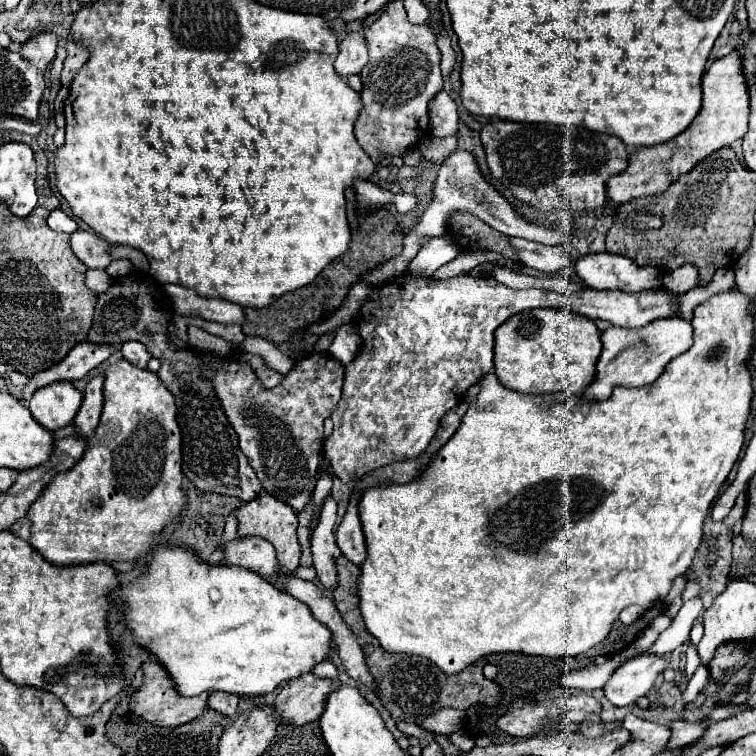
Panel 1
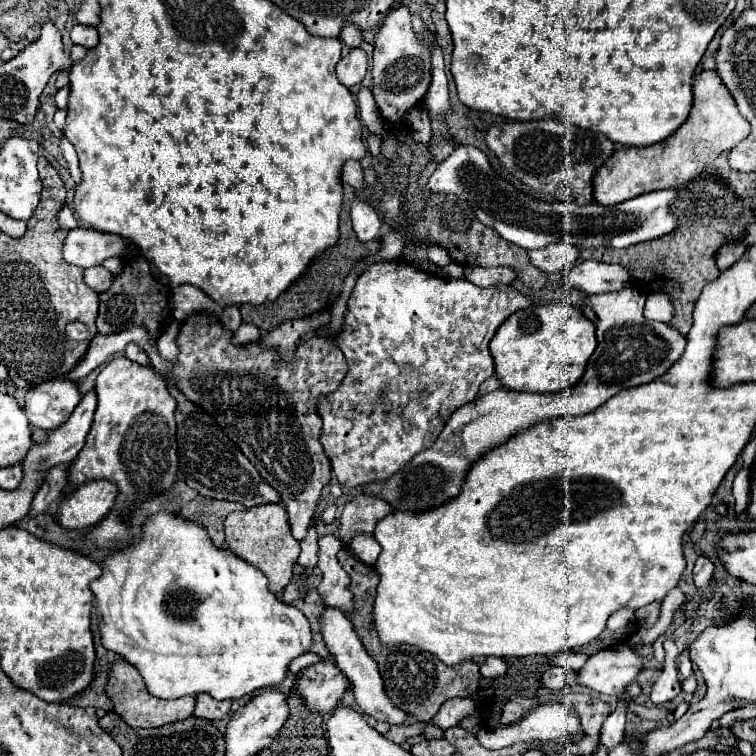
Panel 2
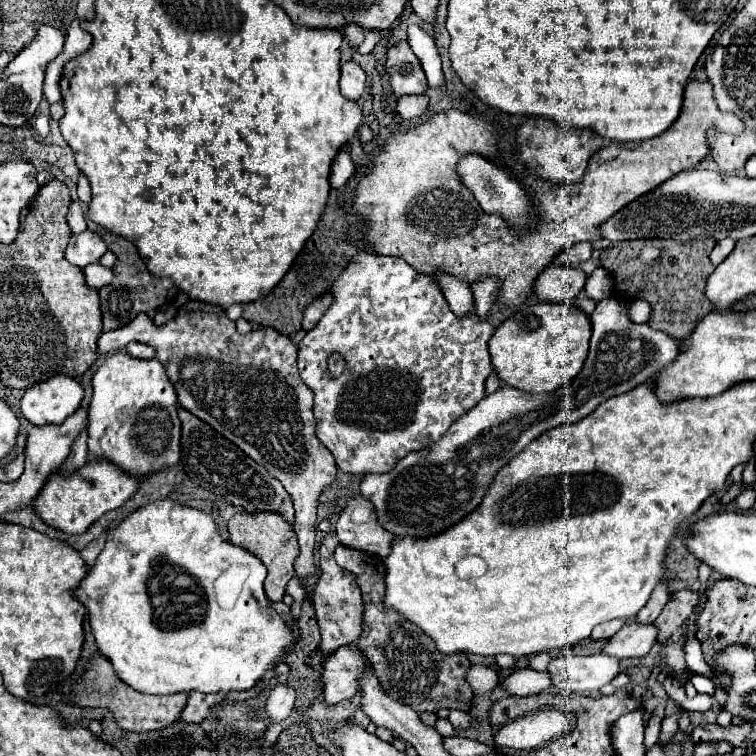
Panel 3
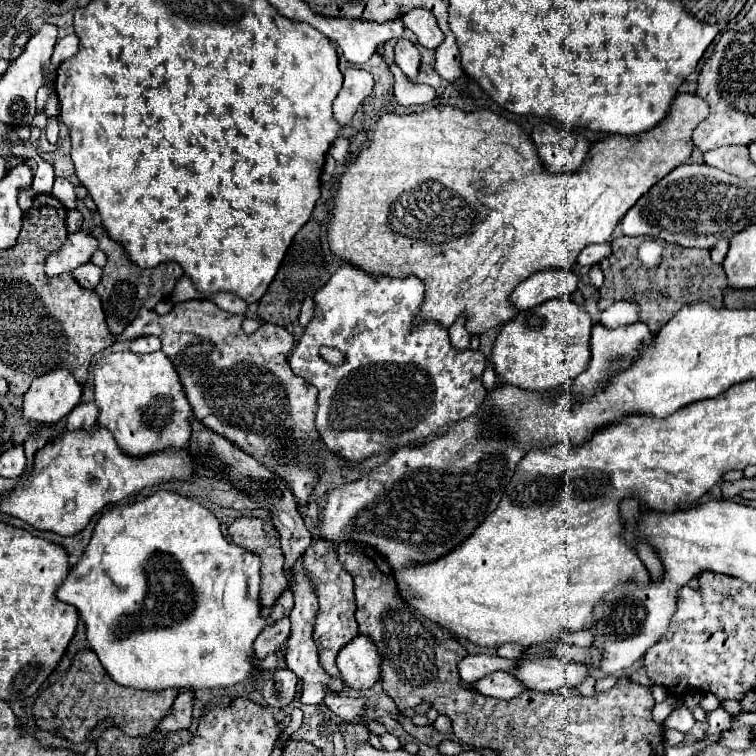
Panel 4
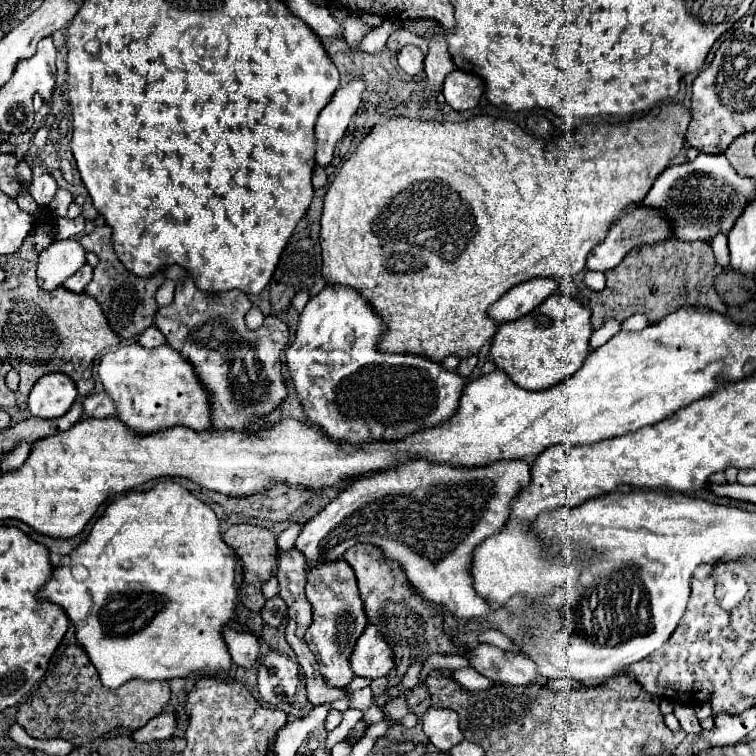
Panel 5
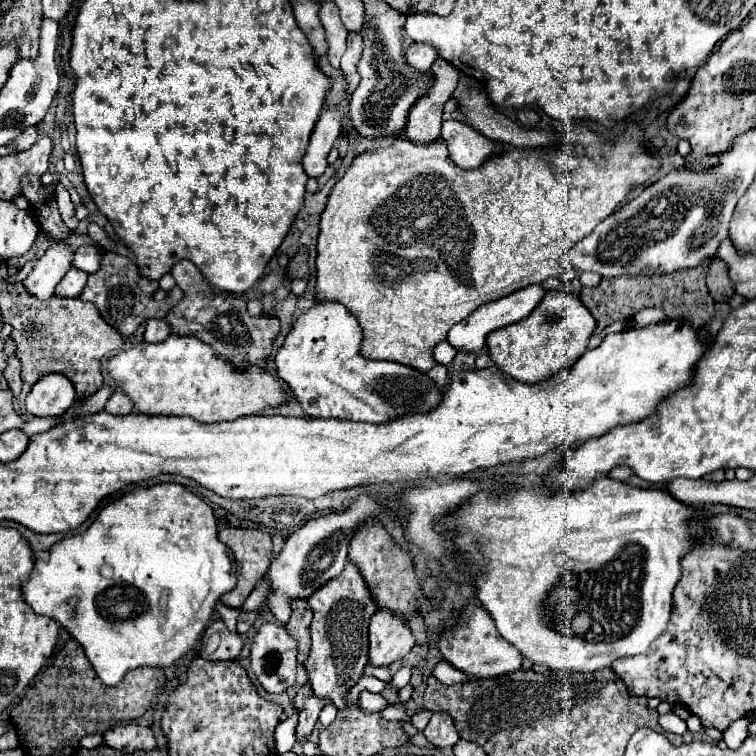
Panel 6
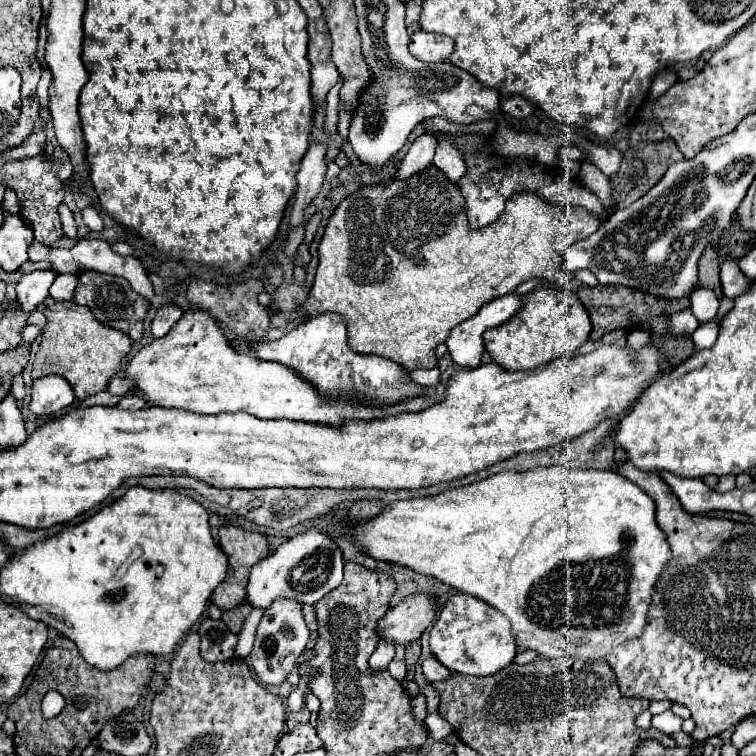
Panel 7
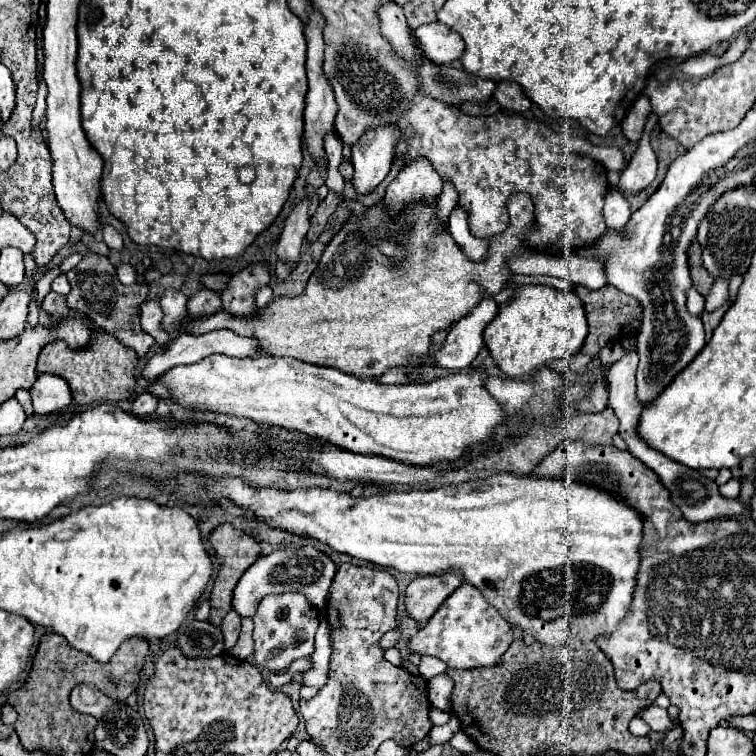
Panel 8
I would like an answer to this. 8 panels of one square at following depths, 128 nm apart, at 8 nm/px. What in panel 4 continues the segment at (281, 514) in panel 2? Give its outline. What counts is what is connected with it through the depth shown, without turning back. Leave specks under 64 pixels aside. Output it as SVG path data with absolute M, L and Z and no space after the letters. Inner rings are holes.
M240 518L240 520L230 524L228 534L230 534L232 544L238 544L238 546L246 548L248 552L256 552L260 556L260 560L262 560L262 566L260 566L260 576L262 576L260 604L270 608L276 602L276 598L280 596L280 592L288 588L286 580L284 580L284 556L282 556L282 550L280 550L280 536L278 536L276 528L268 520Z

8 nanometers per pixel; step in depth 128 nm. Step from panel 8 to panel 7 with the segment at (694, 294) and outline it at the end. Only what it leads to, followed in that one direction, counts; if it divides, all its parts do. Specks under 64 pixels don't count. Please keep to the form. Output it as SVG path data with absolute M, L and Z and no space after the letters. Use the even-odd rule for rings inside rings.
M690 308L680 310L680 312L676 312L676 314L670 316L670 328L672 328L674 334L680 334L680 332L692 334L698 326L700 326L700 322L694 318L694 314L690 312Z

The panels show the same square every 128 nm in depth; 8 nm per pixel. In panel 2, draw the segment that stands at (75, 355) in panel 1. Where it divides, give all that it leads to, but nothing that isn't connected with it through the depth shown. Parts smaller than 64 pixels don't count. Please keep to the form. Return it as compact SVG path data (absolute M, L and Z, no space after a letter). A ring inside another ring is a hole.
M194 312L182 322L180 332L176 336L178 356L174 360L164 360L158 354L156 340L150 338L150 334L144 326L132 326L128 330L108 334L108 336L96 334L90 342L90 348L88 348L84 360L72 372L68 372L66 378L70 378L70 380L84 378L88 372L98 368L110 356L114 356L116 352L122 352L126 348L126 344L130 344L130 342L142 346L150 354L150 362L156 368L156 372L160 372L162 376L172 380L176 384L176 388L190 402L200 406L204 412L212 414L214 420L218 422L218 426L232 438L232 442L238 444L242 454L258 468L258 472L264 476L264 480L268 480L268 484L272 484L272 488L276 488L280 492L282 504L288 512L292 536L296 536L296 540L300 542L306 538L306 532L314 522L314 512L316 512L324 486L332 480L330 458L324 454L322 444L318 440L320 430L322 430L322 420L316 412L316 400L318 400L318 396L326 396L340 386L340 382L346 376L348 364L346 364L346 358L340 352L340 348L336 348L336 344L332 344L326 338L314 336L310 340L298 342L296 358L292 362L280 360L278 350L262 346L260 340L250 342L250 344L234 344L232 338L234 338L234 332L226 330L222 326L222 322L216 316L212 316L210 312Z

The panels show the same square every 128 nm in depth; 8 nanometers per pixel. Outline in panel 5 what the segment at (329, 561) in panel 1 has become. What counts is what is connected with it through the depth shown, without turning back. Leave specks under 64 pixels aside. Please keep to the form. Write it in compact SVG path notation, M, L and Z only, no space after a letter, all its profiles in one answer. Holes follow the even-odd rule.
M338 560L338 564L320 564L320 568L312 568L312 572L306 572L306 596L314 610L314 622L306 632L306 642L318 660L320 674L326 684L346 688L354 678L350 654L354 652L356 640L368 626L364 604L356 588L354 570L344 560Z

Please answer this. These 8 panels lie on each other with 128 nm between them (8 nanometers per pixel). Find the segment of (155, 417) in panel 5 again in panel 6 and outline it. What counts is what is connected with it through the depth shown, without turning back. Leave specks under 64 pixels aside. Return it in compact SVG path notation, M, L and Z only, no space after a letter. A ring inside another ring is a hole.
M170 334L160 344L142 342L136 346L106 362L116 386L134 400L134 412L190 416L212 424L278 408L290 400L290 392L282 386L280 378L270 374L270 368L260 368L258 364L240 368L194 336Z

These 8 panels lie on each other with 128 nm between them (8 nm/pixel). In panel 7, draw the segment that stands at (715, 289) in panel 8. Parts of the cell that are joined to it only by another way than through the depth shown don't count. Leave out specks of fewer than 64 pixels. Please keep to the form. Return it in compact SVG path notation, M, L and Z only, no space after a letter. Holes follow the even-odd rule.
M728 258L728 260L724 260L720 264L720 282L722 282L722 294L726 298L732 298L734 300L738 294L742 294L742 292L748 290L748 286L750 286L752 280L748 280L740 272L738 262L734 262L734 260Z

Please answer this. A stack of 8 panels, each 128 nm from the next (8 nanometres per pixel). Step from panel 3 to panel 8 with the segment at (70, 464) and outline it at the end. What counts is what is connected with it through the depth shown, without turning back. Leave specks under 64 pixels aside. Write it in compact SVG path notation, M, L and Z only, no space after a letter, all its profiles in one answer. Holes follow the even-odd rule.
M140 394L132 402L132 412L136 416L150 416L150 414L154 414L156 406L158 406L158 398L156 396L152 396L152 394Z

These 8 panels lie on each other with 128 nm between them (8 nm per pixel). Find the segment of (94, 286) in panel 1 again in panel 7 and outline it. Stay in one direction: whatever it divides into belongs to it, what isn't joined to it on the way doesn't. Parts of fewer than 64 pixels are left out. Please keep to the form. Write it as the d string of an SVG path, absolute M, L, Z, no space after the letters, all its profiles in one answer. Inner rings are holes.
M58 274L50 286L50 296L54 300L72 300L72 290L76 288L76 274Z

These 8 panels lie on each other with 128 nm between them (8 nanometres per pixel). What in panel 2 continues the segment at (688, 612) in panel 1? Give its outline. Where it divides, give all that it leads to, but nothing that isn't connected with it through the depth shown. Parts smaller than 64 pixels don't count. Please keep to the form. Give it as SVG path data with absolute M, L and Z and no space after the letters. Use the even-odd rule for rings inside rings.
M700 556L696 566L694 566L694 582L696 582L696 588L700 592L704 592L708 588L710 578L712 578L712 570L714 570L714 564L708 558Z

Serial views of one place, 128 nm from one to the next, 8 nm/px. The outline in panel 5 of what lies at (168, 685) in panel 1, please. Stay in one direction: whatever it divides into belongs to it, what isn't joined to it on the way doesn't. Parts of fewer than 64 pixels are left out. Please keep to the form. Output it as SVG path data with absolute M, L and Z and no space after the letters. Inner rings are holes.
M68 646L62 652L56 668L32 692L30 704L26 700L24 704L18 706L16 722L32 738L40 738L40 740L62 738L74 744L86 744L118 726L124 726L128 730L142 728L148 720L152 720L162 712L168 700L170 700L170 688L168 682L164 680L162 682L128 680L118 690L104 688L86 652L80 646Z

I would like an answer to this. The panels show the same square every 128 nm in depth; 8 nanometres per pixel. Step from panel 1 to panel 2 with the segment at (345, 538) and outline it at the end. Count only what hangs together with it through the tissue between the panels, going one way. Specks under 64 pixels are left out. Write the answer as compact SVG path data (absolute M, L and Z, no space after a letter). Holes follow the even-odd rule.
M358 534L352 538L352 542L348 544L350 552L358 558L358 560L364 560L364 564L374 564L382 552L380 544L368 536L368 534Z

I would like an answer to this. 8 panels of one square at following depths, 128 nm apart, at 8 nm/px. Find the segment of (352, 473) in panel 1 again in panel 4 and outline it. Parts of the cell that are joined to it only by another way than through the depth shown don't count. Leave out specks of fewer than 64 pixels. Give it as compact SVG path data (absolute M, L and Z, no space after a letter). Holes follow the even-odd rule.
M342 264L336 274L326 282L326 286L322 286L316 294L314 294L314 318L308 322L308 326L304 328L302 338L298 340L298 344L294 346L292 354L290 354L290 368L294 370L294 374L298 374L300 378L304 378L308 384L316 386L318 390L318 400L316 400L316 430L320 434L320 438L324 440L324 444L334 452L340 454L342 458L350 460L350 462L362 462L366 458L370 458L372 454L384 454L388 450L396 450L416 438L426 438L432 434L438 434L448 422L456 422L456 420L464 420L468 416L472 416L476 412L476 408L482 406L484 398L486 398L486 388L482 386L482 372L486 366L486 358L480 350L472 352L472 350L464 350L464 352L454 352L450 342L448 342L448 330L438 326L436 322L422 322L420 326L412 328L412 322L416 320L418 312L420 312L420 304L424 298L424 284L420 280L416 280L416 276L408 276L408 278L382 278L382 276L374 276L370 278L366 272L360 272L356 268L350 268L350 264ZM320 346L330 346L330 348L338 348L344 354L344 364L342 366L332 366L326 360L322 360L322 356L318 354Z

